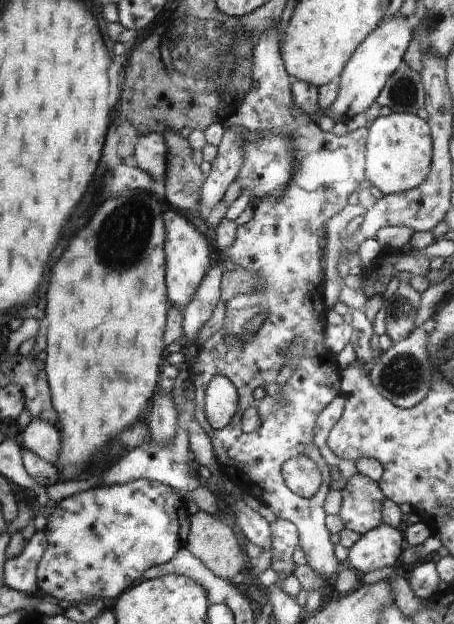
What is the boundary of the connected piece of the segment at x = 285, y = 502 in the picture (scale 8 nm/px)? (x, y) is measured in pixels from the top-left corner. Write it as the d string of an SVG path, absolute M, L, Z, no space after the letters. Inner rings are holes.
M276 26L276 27L275 27L275 28L271 28L271 29L270 29L270 30L267 30L267 31L266 31L266 32L265 32L265 33L262 33L262 34L261 34L261 35L260 35L260 36L259 36L259 39L258 39L258 42L257 42L257 43L256 43L256 44L255 44L255 48L254 48L254 69L253 69L253 77L254 77L254 87L253 87L253 88L252 88L252 89L251 89L251 90L250 90L250 92L248 92L248 93L247 93L247 96L246 96L246 100L244 100L244 101L243 101L243 104L242 104L242 108L240 108L240 109L239 109L239 112L238 112L238 113L237 113L237 114L236 114L236 115L235 115L235 116L234 116L234 117L230 117L230 118L229 118L229 119L228 119L228 120L227 120L227 122L226 122L226 123L224 123L224 124L222 124L222 126L223 126L223 127L224 127L224 128L225 128L225 129L228 129L228 128L229 128L229 127L232 127L232 126L236 126L236 127L240 127L240 126L241 126L241 127L243 127L243 128L246 128L246 129L248 129L248 130L250 130L250 131L253 131L253 130L256 130L256 131L257 131L257 132L258 132L258 133L259 133L259 132L260 132L260 133L261 133L261 132L262 132L262 131L270 131L270 132L273 132L273 133L274 133L274 134L277 134L277 135L282 135L282 134L284 134L284 135L289 135L289 136L290 136L290 137L291 137L291 142L292 142L292 143L295 143L295 154L296 154L296 158L298 158L298 165L296 165L296 166L295 166L295 172L294 172L294 177L292 177L292 178L291 178L291 182L290 182L290 184L288 184L288 186L287 186L287 188L286 188L286 192L284 192L284 194L283 194L283 196L282 196L282 197L278 197L278 198L277 198L277 199L272 199L272 200L270 200L270 199L269 199L269 198L268 198L268 197L266 197L266 198L263 198L263 199L259 199L259 200L256 200L256 201L255 201L255 203L254 203L254 209L253 209L253 215L252 215L252 218L251 218L251 219L250 219L250 220L249 220L249 221L248 221L248 222L247 222L247 223L246 223L246 224L243 224L243 225L240 225L240 226L239 226L239 227L238 227L238 228L237 228L237 233L236 233L236 236L235 236L235 243L234 243L234 244L232 244L232 246L231 246L231 247L230 247L230 248L229 248L229 250L228 250L228 252L226 252L226 254L225 254L225 255L224 255L224 258L225 258L225 259L227 259L227 260L230 260L230 261L232 261L232 262L233 262L233 263L234 263L234 264L236 264L236 265L237 265L237 266L238 266L238 267L242 267L242 268L243 268L243 269L244 269L244 270L246 270L246 271L248 271L248 272L252 272L252 273L256 273L256 274L257 274L257 275L258 275L258 276L259 276L259 277L260 277L260 278L261 278L261 281L262 281L262 282L263 282L263 286L264 286L264 288L263 288L263 290L262 290L262 291L258 291L258 292L253 292L253 293L250 293L250 292L248 292L248 293L244 293L244 294L242 294L242 295L236 295L236 296L235 296L235 297L232 297L232 298L231 298L231 299L230 299L230 300L227 300L227 301L226 301L226 311L225 311L225 319L224 319L224 324L223 324L223 328L222 328L222 329L220 329L220 330L219 330L219 331L218 331L218 332L216 332L216 333L215 333L215 334L214 334L214 335L213 335L213 336L210 336L210 338L208 338L208 340L207 340L207 341L206 341L206 342L205 342L205 344L204 344L204 345L203 345L203 346L200 346L200 349L199 349L199 351L198 351L198 356L196 356L196 360L198 360L198 361L197 361L197 362L196 362L196 363L194 363L194 364L191 364L191 365L189 365L189 366L188 366L188 372L189 372L189 378L190 378L190 379L191 379L191 381L192 381L192 384L194 384L194 386L195 386L195 390L194 390L194 394L195 394L195 399L194 399L194 401L195 401L195 416L194 416L194 417L195 417L195 418L196 418L196 420L197 420L197 421L198 421L198 422L199 422L199 423L200 423L200 426L202 426L202 428L204 428L204 432L206 432L206 434L208 434L208 436L209 436L209 437L210 437L210 440L211 440L211 442L212 442L212 444L213 444L213 453L214 453L214 454L215 454L215 459L216 459L216 462L217 462L217 464L218 464L218 465L219 465L219 470L220 470L220 472L221 472L221 473L220 473L220 474L221 474L221 475L223 475L223 476L226 476L226 477L228 477L228 478L229 478L229 479L230 479L230 480L231 480L231 481L232 481L232 482L233 482L233 483L234 483L234 484L235 484L235 485L236 485L236 486L238 486L238 488L240 488L240 492L241 492L241 493L242 493L242 494L243 494L243 493L247 493L247 494L250 494L250 495L252 495L252 496L253 496L253 497L254 497L254 498L256 498L256 499L257 499L257 500L258 500L258 501L259 501L259 502L260 502L260 503L262 503L262 504L264 504L264 505L266 505L266 506L268 506L268 508L270 508L270 510L272 510L272 512L273 512L273 513L274 513L274 514L275 514L275 515L276 515L276 516L277 516L277 518L281 518L281 519L286 519L286 520L289 520L289 521L290 521L290 522L293 522L293 523L294 523L294 524L295 524L295 525L296 525L296 528L297 528L297 531L298 531L298 534L299 534L299 547L300 547L300 548L302 548L302 552L304 552L304 558L305 558L305 559L306 559L306 562L307 562L307 565L308 565L308 566L310 566L310 568L312 568L312 570L314 570L314 572L315 572L315 573L316 573L316 574L317 574L317 575L318 575L318 576L319 576L319 577L322 577L322 578L323 578L323 579L325 579L325 580L326 580L326 581L330 581L330 580L332 580L332 578L334 578L334 576L335 576L335 574L334 574L334 572L336 572L336 570L338 570L338 559L337 559L337 558L336 558L336 556L334 556L334 546L332 546L332 542L330 542L330 534L328 534L328 530L326 530L326 526L324 526L324 520L326 520L326 512L324 512L324 508L322 508L322 504L324 504L324 500L326 500L326 495L327 495L327 494L328 494L328 492L329 492L329 491L330 491L330 490L331 490L331 488L332 488L332 487L333 487L333 485L332 485L332 482L331 482L331 479L330 479L330 468L329 468L329 465L328 465L328 464L327 464L327 463L326 463L326 461L324 461L324 459L323 459L323 458L322 458L322 455L321 455L321 454L320 454L320 451L319 451L319 448L318 448L318 447L317 447L317 446L316 446L316 445L315 445L315 444L314 444L314 441L313 441L313 434L314 434L314 431L313 431L313 430L314 430L314 427L315 427L315 422L316 422L316 419L317 419L317 416L318 416L318 415L319 415L319 414L320 414L320 412L322 412L322 410L324 410L324 408L326 408L326 406L328 406L328 404L330 404L330 402L332 402L332 400L334 400L334 397L335 397L335 396L336 396L336 395L339 395L339 394L340 394L340 390L341 390L341 388L340 388L340 379L341 379L341 372L342 372L342 369L340 369L340 366L339 366L339 362L338 362L338 359L337 359L337 355L335 355L335 354L334 354L334 353L333 353L333 352L332 352L332 351L331 351L331 350L330 350L330 349L329 349L329 348L328 348L328 347L327 347L327 345L326 345L326 343L325 343L325 342L324 342L324 339L323 339L323 338L324 338L324 329L325 329L325 325L326 325L326 315L327 315L327 308L326 308L326 307L325 307L325 300L324 300L324 292L322 292L322 268L320 268L320 256L322 256L322 250L320 250L320 244L318 244L318 242L320 242L320 240L322 240L322 238L324 238L324 223L325 223L325 222L326 222L326 220L328 220L328 219L329 219L329 218L330 218L330 217L331 217L331 216L334 216L334 215L335 215L335 214L336 214L336 213L337 213L337 212L340 212L340 210L342 210L342 208L344 208L344 206L346 206L346 200L348 200L348 196L350 196L350 194L352 194L352 193L353 193L353 192L354 192L354 191L356 191L356 188L358 188L358 186L360 186L360 182L362 182L362 180L364 180L364 146L367 146L367 142L366 142L366 136L370 136L370 130L368 130L368 126L365 126L365 127L361 127L361 128L358 128L358 129L356 129L356 130L354 130L354 131L352 131L352 132L348 132L348 134L347 134L347 133L346 133L346 134L345 134L345 135L342 135L342 136L336 136L336 135L334 135L334 134L333 134L333 133L331 133L331 132L330 132L330 133L325 133L325 132L323 132L323 131L322 131L322 130L320 130L320 128L319 128L319 126L318 126L318 124L316 124L316 123L315 123L315 122L314 122L314 121L313 121L313 120L311 120L311 119L310 119L310 117L309 117L309 116L308 116L308 115L307 115L307 114L306 114L306 113L305 113L305 112L304 112L304 111L303 111L303 110L302 110L302 109L301 109L301 108L300 108L300 107L299 107L299 106L296 106L296 105L295 105L295 101L294 101L294 98L293 98L293 94L292 94L292 93L291 93L291 83L292 83L292 81L293 81L293 80L292 80L292 78L291 78L291 77L290 77L290 76L289 76L289 74L288 74L288 73L287 73L287 69L286 69L286 67L285 67L285 66L284 66L284 63L283 63L283 57L282 57L282 54L281 54L281 52L280 52L280 51L279 51L279 47L278 47L278 43L279 43L279 41L278 41L278 32L277 32L277 29L278 29L278 26ZM260 313L262 313L262 314L264 314L264 317L265 317L265 320L264 320L264 323L263 323L263 324L262 324L262 326L260 326L260 328L258 328L258 330L256 330L256 332L254 332L254 333L253 333L253 336L252 336L252 338L250 338L250 340L245 340L245 339L243 339L243 337L242 337L242 335L241 335L241 334L242 334L242 333L243 333L243 332L244 332L244 331L243 331L243 326L244 326L244 324L245 324L245 323L246 323L246 322L247 322L247 321L249 321L249 320L250 320L250 319L251 319L251 318L254 318L254 316L258 316L258 314L260 314ZM294 338L303 338L303 340L302 340L302 342L303 342L303 351L302 351L302 354L301 354L301 356L299 356L299 357L298 357L298 359L297 359L297 360L295 360L295 359L294 359L294 358L293 358L293 357L292 357L292 358L291 358L291 353L290 353L290 350L292 350L292 344L294 344L294 342L293 342L293 339L294 339ZM290 363L293 363L293 364L295 364L295 365L294 365L294 369L293 369L293 370L290 370L290 371L292 371L292 375L291 375L291 378L290 378L290 379L289 379L289 381L288 381L288 382L287 382L287 383L286 383L286 384L285 384L285 386L283 386L283 387L282 387L282 388L279 388L279 386L278 386L278 384L276 384L276 376L277 376L277 374L278 374L278 372L280 372L280 371L281 371L281 369L282 369L282 368L284 368L284 366L286 366L286 364L290 364ZM216 375L224 375L224 376L226 376L226 378L229 378L229 379L230 379L230 380L231 380L231 381L232 381L232 384L234 384L234 386L235 386L235 387L236 387L236 390L237 390L237 393L238 393L238 398L239 398L239 401L238 401L238 408L237 408L237 411L236 411L236 414L235 414L235 415L234 415L234 418L232 418L232 420L231 420L231 421L230 421L230 424L227 424L227 425L226 425L226 426L225 426L225 427L224 427L224 428L221 428L221 429L220 429L220 430L216 430L216 429L214 429L214 428L212 428L212 426L211 426L211 424L210 424L210 423L209 423L209 422L208 422L208 421L207 421L207 418L206 418L206 412L205 412L205 404L206 404L206 388L207 388L207 386L208 386L208 385L209 385L209 384L210 384L210 382L211 382L211 380L212 380L212 377L214 377L214 376L216 376ZM248 408L254 408L254 410L257 410L257 411L258 411L258 414L259 414L259 421L260 421L260 424L259 424L259 425L258 425L258 426L257 426L257 427L256 427L256 429L255 429L255 430L254 430L254 431L252 431L252 432L250 432L250 433L244 433L244 432L243 432L243 431L242 431L242 429L241 429L241 428L240 428L240 426L241 426L241 418L242 418L242 415L243 415L243 413L244 413L244 411L245 411L245 410L248 410ZM296 455L306 455L306 456L308 456L308 457L310 457L310 458L311 458L311 459L312 459L312 460L313 460L313 461L314 461L314 462L315 462L315 463L316 463L316 464L317 464L317 466L318 466L318 468L319 468L319 471L320 471L320 472L321 472L321 474L322 474L322 484L321 484L321 485L320 485L320 486L319 486L319 490L318 490L318 492L316 492L316 493L314 493L314 494L313 494L313 495L312 495L312 496L311 496L311 497L308 497L308 498L304 498L304 497L301 497L301 496L300 496L300 495L297 495L297 494L296 494L296 493L295 493L295 492L294 492L294 491L292 491L292 490L290 490L290 489L289 489L289 488L288 488L288 486L287 486L287 484L286 484L286 483L285 483L285 482L284 482L284 477L283 477L283 476L282 476L282 466L283 466L283 464L284 464L284 462L286 462L286 459L289 459L289 458L290 458L290 457L294 457L294 456L296 456Z

